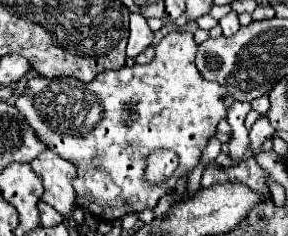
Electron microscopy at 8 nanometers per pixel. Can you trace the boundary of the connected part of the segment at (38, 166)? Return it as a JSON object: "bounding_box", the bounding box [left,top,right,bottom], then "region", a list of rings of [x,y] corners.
{"bounding_box":[30,151,76,217],"region":[[[52,151],[40,153],[40,157],[36,157],[30,163],[30,167],[38,177],[42,177],[44,185],[42,201],[52,205],[65,217],[71,215],[76,197],[72,187],[72,179],[76,177],[76,167]]]}

